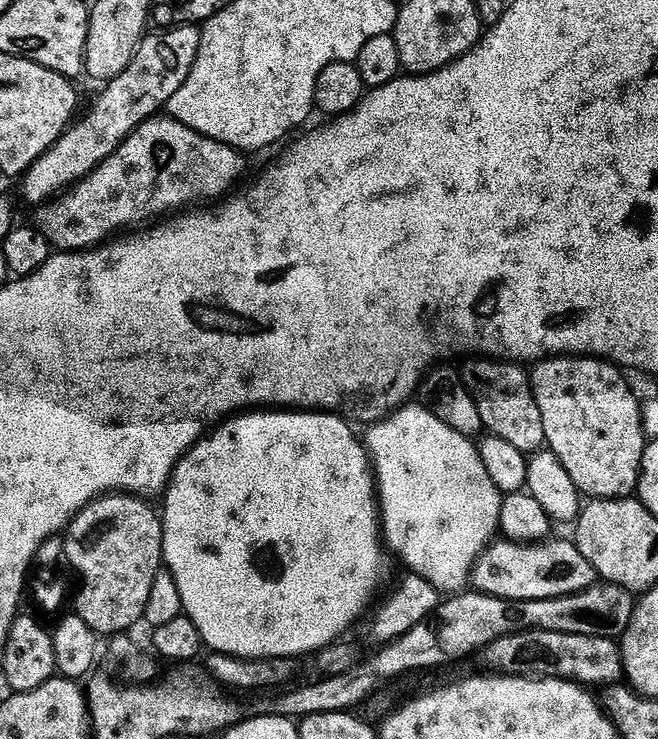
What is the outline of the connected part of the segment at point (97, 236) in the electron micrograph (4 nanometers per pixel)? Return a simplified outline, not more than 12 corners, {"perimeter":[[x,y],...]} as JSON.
{"perimeter":[[167,114],[45,207],[82,252],[224,195],[245,153]]}

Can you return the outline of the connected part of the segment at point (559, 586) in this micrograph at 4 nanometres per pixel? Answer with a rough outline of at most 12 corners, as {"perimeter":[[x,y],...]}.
{"perimeter":[[571,539],[493,543],[470,577],[503,600],[597,583]]}

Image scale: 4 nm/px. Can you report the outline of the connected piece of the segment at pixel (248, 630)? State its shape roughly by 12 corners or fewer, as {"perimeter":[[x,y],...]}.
{"perimeter":[[248,410],[176,463],[164,564],[212,652],[337,643],[380,580],[370,453]]}

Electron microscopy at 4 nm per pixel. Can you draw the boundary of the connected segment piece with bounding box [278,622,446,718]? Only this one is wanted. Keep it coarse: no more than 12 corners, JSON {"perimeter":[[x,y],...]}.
{"perimeter":[[425,622],[284,697],[279,715],[347,712],[383,684],[446,666],[440,629]]}

